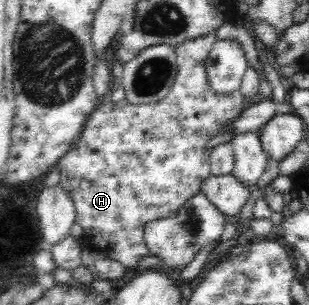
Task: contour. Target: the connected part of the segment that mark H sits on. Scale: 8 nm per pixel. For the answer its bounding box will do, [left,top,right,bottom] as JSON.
[57,31,245,268]

